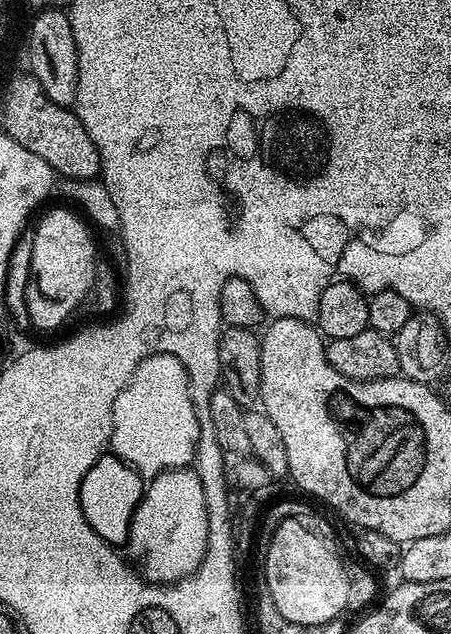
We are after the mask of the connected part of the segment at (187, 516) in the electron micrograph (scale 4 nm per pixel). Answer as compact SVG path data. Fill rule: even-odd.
M173 468L155 476L146 487L131 519L128 547L141 560L142 575L150 583L175 583L199 568L207 549L208 510L204 488L191 468Z

